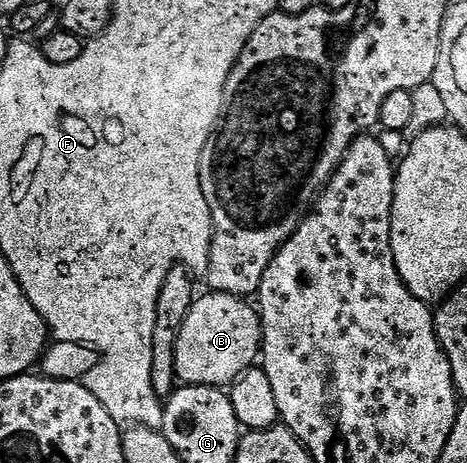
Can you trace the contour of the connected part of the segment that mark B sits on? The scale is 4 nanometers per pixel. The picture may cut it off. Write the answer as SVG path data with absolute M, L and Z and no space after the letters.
M207 291L190 307L176 338L174 375L183 385L229 386L259 359L262 351L262 317L249 299Z

